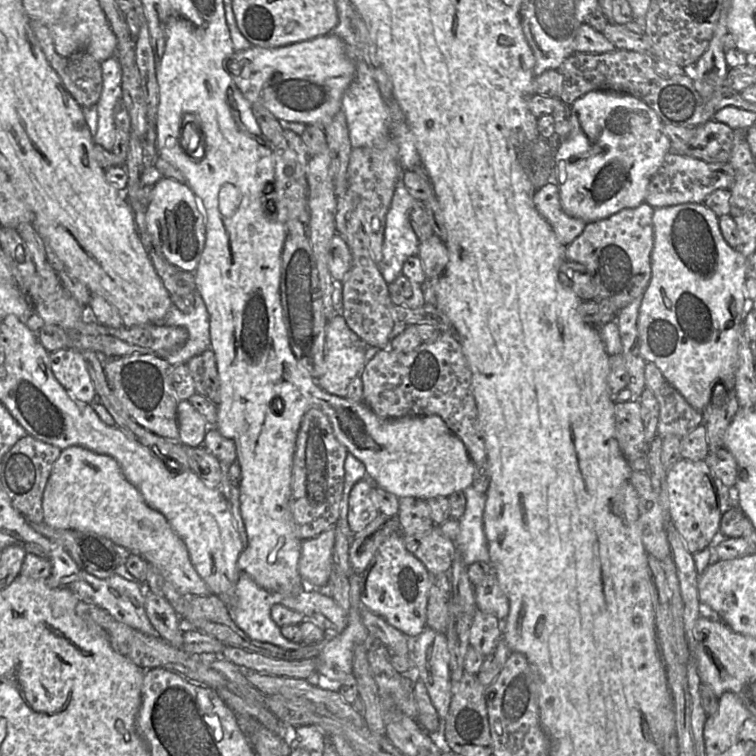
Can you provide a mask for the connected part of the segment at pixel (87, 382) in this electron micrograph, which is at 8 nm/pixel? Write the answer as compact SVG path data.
M60 349L50 353L52 373L59 383L78 401L92 405L96 390L85 360L76 349Z

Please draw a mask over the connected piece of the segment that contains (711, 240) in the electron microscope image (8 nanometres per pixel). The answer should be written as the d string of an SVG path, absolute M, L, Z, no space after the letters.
M704 203L654 208L652 222L651 279L642 295L638 315L641 354L659 368L666 381L693 408L703 412L716 384L723 384L726 390L735 389L739 334L752 300L746 299L744 291L747 257L725 241L718 217Z

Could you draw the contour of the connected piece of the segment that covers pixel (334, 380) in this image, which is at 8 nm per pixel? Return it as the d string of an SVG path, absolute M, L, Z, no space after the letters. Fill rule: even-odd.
M335 314L326 324L324 363L322 374L316 381L326 393L345 398L347 386L360 373L370 356L370 349L350 330L341 314Z

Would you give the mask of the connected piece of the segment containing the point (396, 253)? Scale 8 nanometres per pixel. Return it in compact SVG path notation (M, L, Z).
M400 178L386 216L382 260L377 264L387 284L402 274L402 266L407 258L418 255L420 241L409 219L410 209L416 202Z

